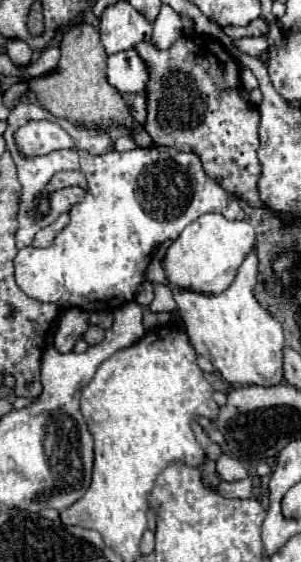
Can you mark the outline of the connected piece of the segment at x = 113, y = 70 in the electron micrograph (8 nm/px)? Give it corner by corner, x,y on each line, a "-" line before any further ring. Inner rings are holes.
136,49
108,57
108,81
120,93
140,93
148,83
148,65

